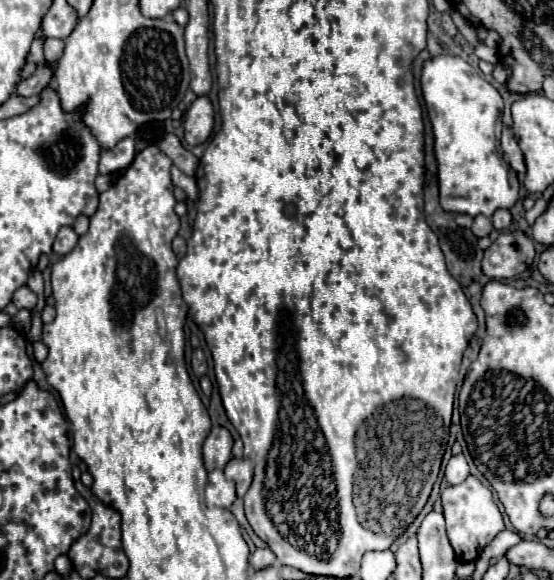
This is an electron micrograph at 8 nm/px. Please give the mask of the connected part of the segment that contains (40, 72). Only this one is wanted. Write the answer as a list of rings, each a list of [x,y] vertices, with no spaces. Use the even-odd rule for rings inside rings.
[[[40,66],[40,68],[34,72],[34,76],[30,76],[28,80],[24,80],[24,82],[18,84],[16,94],[18,94],[18,96],[34,96],[34,94],[38,94],[38,92],[44,90],[44,86],[48,84],[50,78],[52,78],[52,70],[46,68],[46,66]]]

